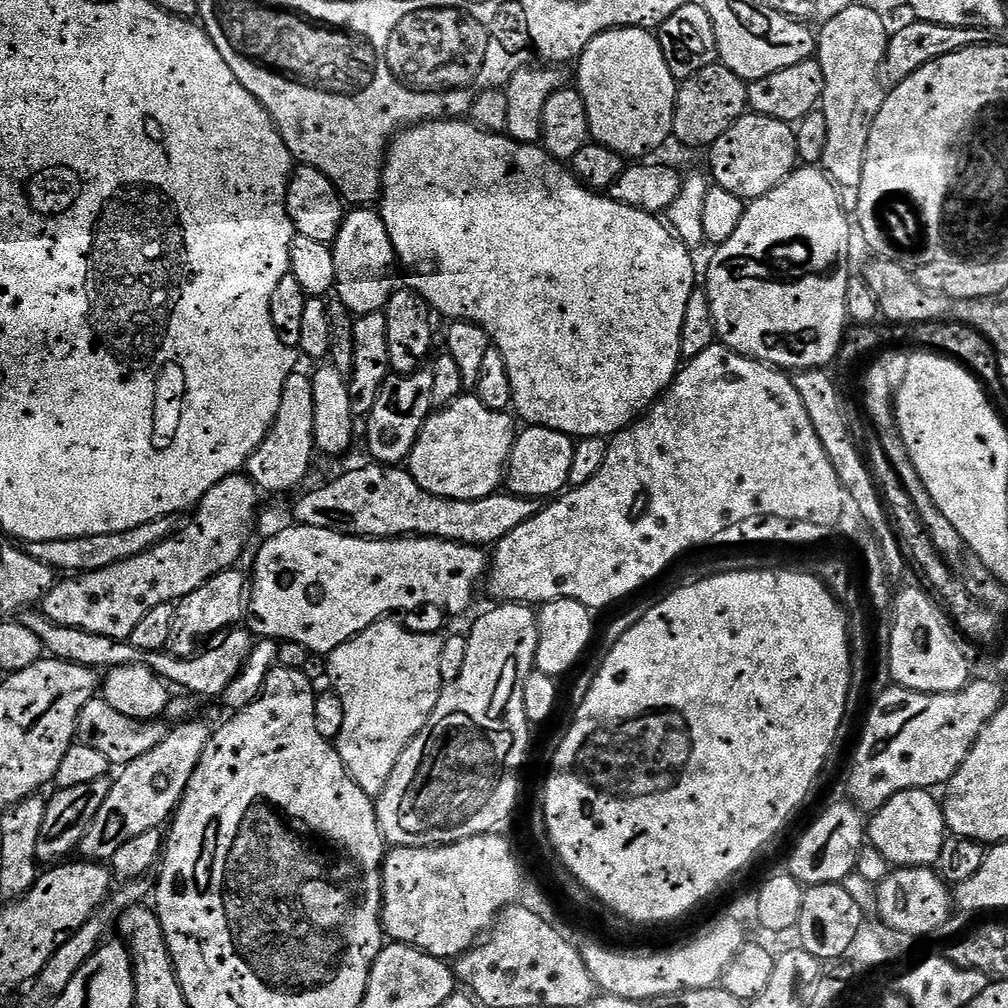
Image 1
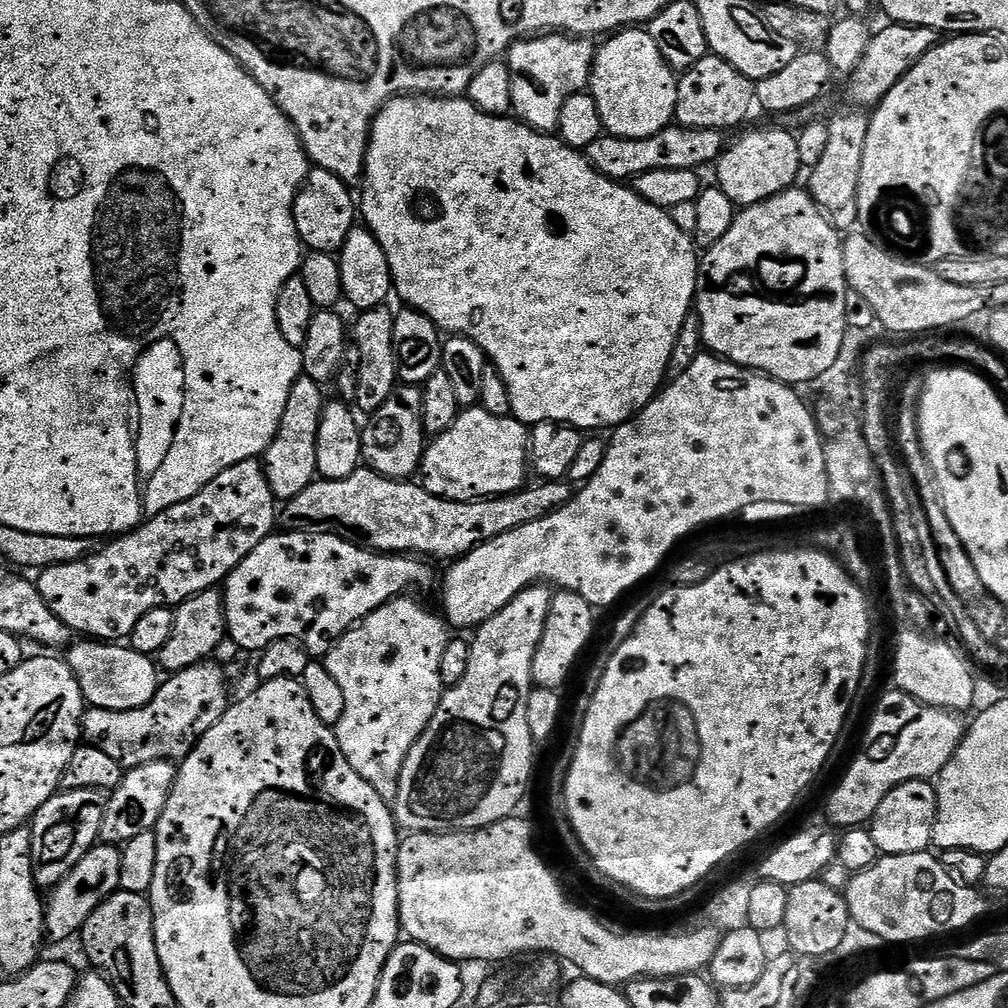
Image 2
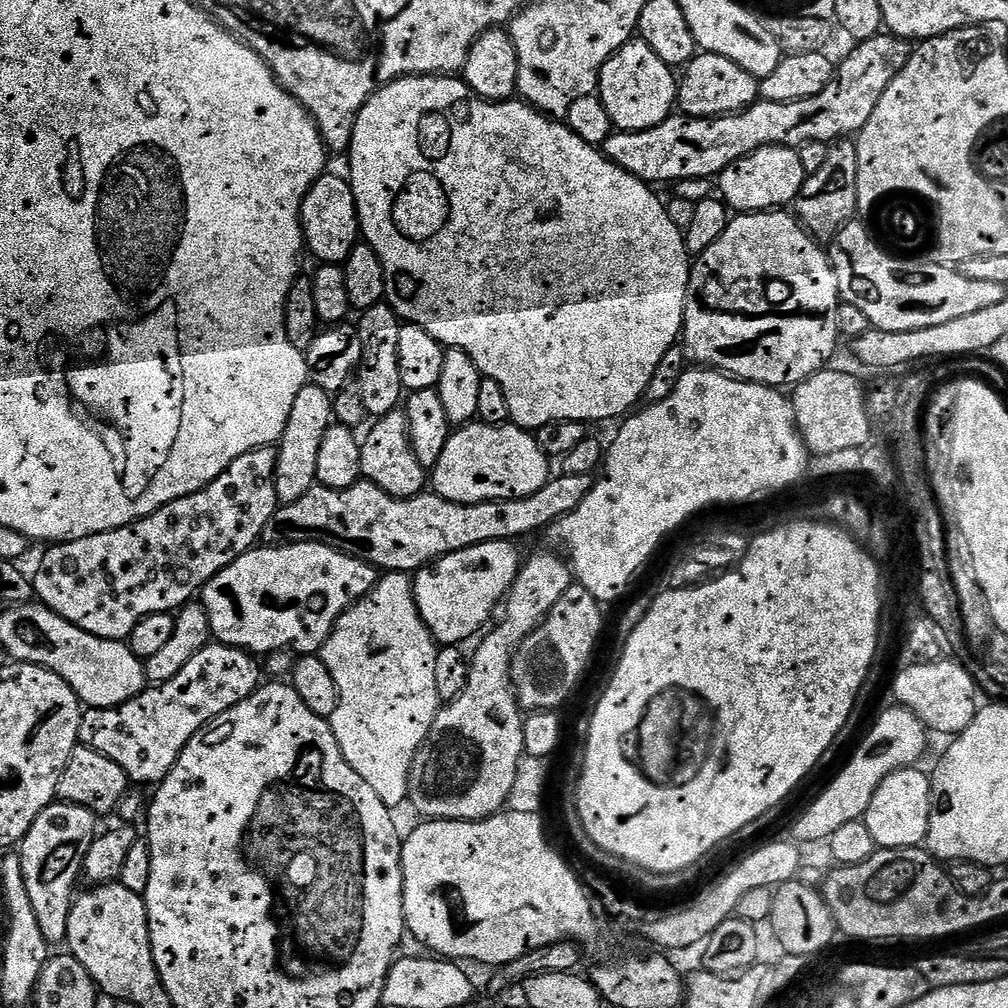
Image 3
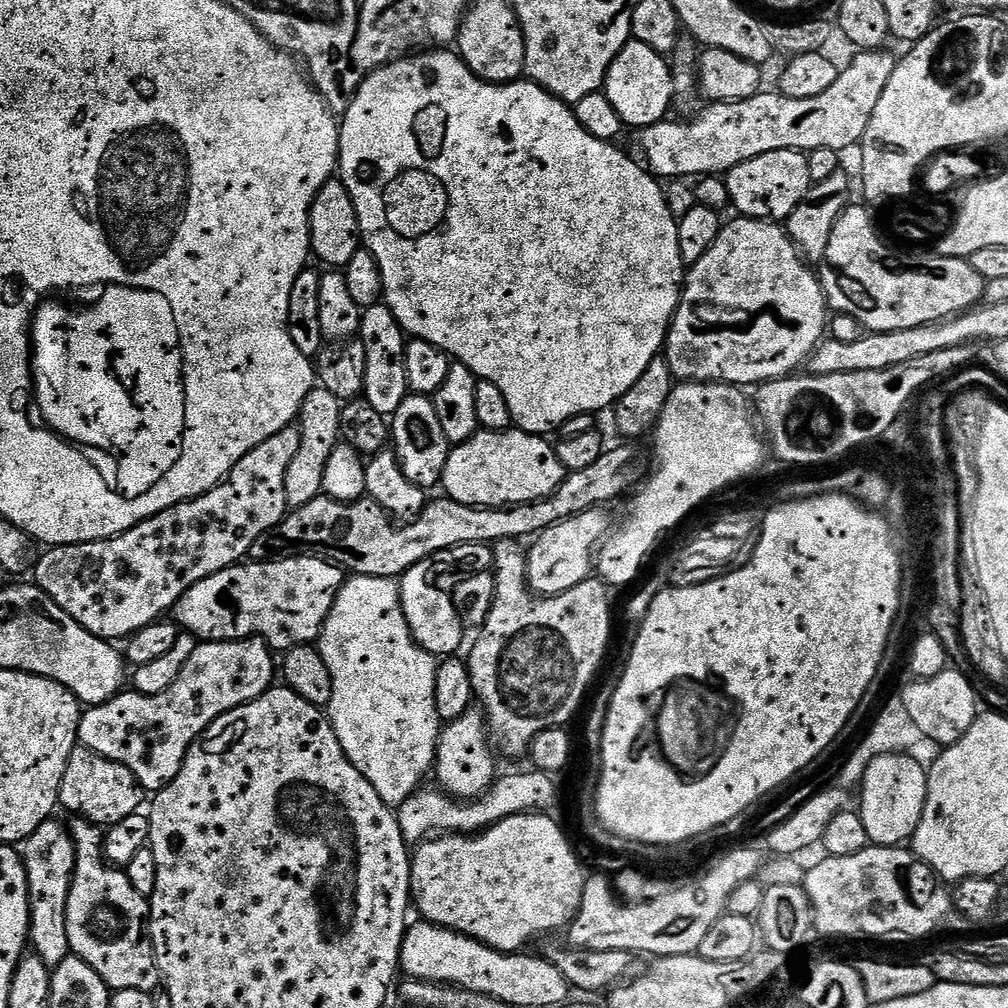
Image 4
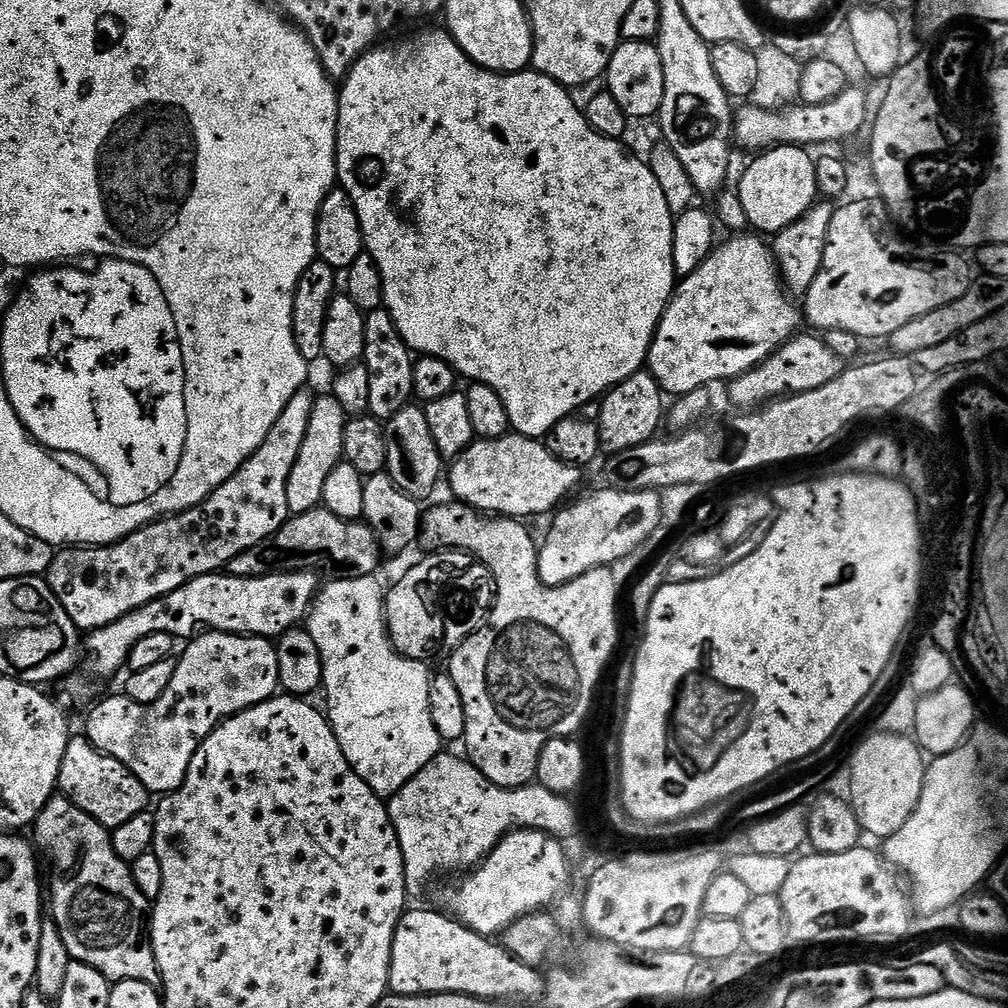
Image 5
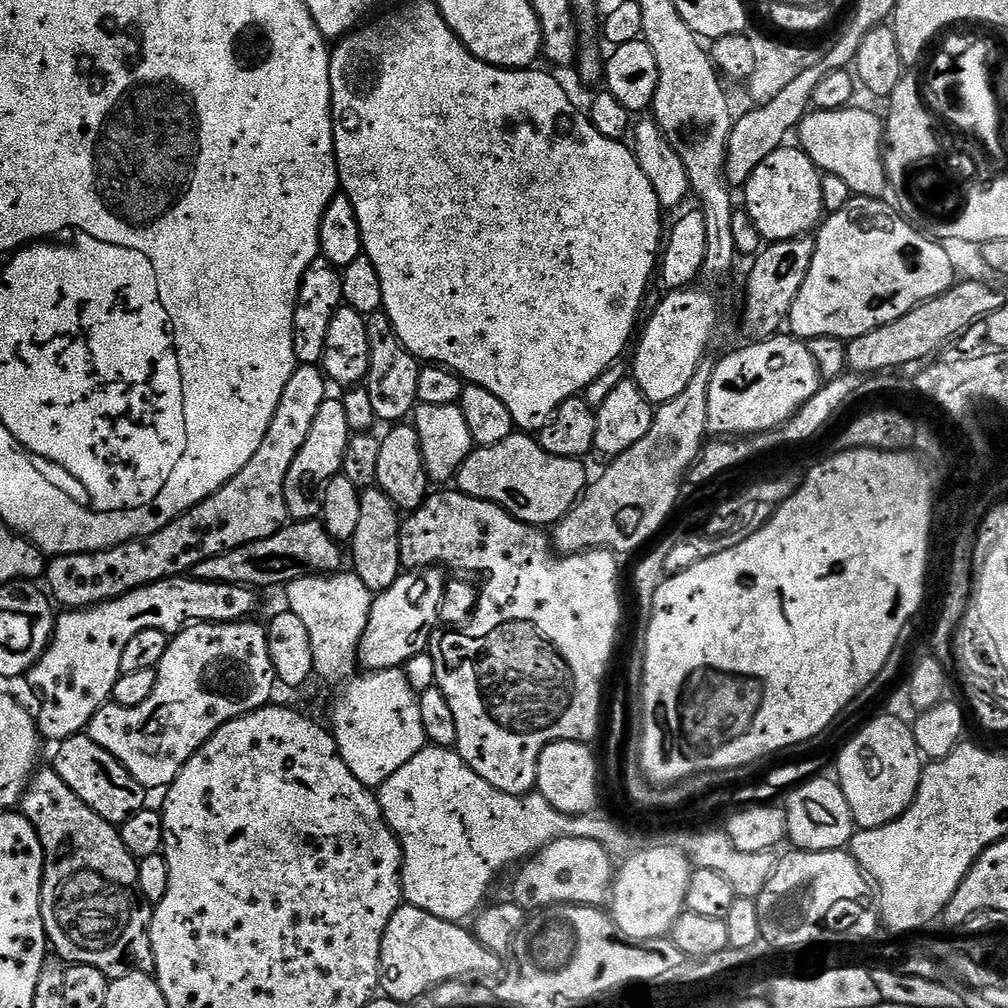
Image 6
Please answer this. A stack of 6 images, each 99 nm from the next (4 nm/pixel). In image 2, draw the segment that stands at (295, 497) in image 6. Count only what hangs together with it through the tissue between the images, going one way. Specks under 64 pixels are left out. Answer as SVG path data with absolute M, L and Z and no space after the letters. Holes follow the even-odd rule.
M302 374L294 382L290 398L286 398L286 410L282 410L278 430L262 457L264 473L277 501L287 502L294 499L317 479L318 426L322 422L326 403L324 392L325 389L321 384Z

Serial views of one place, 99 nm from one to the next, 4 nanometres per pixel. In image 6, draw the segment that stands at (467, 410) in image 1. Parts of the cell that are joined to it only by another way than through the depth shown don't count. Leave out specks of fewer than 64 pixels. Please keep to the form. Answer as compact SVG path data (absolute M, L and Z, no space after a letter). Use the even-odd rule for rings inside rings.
M514 434L494 446L473 447L454 484L468 496L494 502L524 524L555 526L576 505L590 483L584 463L583 459L558 458L542 450L539 439L531 435Z

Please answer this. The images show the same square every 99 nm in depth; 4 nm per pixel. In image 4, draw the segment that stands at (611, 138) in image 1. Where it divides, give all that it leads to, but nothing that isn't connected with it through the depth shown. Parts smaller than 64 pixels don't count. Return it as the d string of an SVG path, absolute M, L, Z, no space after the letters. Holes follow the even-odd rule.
M633 39L614 58L604 78L602 91L610 106L618 110L621 125L628 127L629 124L633 130L649 128L651 124L657 124L669 115L668 107L674 101L673 69L669 61L667 64L664 60L667 59L661 53L650 50L650 46Z

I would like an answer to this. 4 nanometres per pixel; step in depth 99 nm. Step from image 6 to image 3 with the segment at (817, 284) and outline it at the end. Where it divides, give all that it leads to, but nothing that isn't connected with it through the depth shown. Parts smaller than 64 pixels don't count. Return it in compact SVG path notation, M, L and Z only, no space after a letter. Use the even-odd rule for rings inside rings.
M849 222L831 241L827 249L832 268L838 278L838 290L843 303L858 306L866 318L870 318L873 329L882 330L922 330L926 326L939 326L965 314L975 314L977 310L987 310L989 306L998 306L1006 295L1005 285L998 282L978 282L966 278L955 267L946 264L935 264L923 258L917 260L899 260L888 252L883 252L872 241L869 229L860 222Z

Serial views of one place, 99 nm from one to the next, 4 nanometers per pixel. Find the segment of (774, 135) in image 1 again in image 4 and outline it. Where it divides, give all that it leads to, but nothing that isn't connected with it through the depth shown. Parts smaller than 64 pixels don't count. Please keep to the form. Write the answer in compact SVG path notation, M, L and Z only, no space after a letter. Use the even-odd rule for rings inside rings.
M774 150L742 162L726 173L728 199L741 217L750 220L787 221L788 215L809 195L814 181L810 178L808 158L803 152Z

